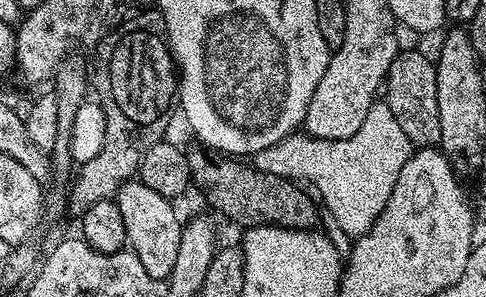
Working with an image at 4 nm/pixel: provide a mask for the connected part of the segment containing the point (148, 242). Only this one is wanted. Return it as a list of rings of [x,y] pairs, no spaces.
[[[125,181],[120,184],[120,190],[114,198],[126,225],[127,246],[136,254],[138,261],[142,261],[146,273],[150,273],[152,279],[167,280],[174,269],[182,228],[181,220],[176,220],[175,209],[168,204],[171,203],[169,196],[150,189],[145,183]]]

